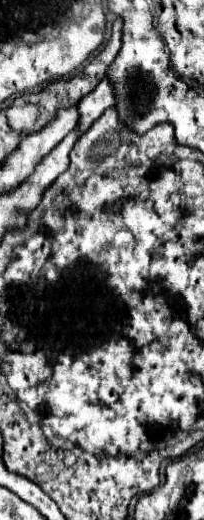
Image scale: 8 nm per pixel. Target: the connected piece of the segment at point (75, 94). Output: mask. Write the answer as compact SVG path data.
M117 17L117 19L115 19L115 25L113 25L113 35L111 35L109 41L101 47L101 51L97 53L97 57L95 57L89 65L85 65L85 67L81 69L81 73L77 73L77 75L73 75L73 77L69 77L69 79L53 81L53 83L47 85L43 91L39 91L39 93L35 93L35 95L25 95L25 97L23 97L27 103L37 105L37 109L39 109L39 117L37 117L37 121L35 121L35 129L41 129L41 127L53 117L53 113L55 113L59 107L69 107L69 105L77 103L85 93L89 93L89 91L93 91L93 89L97 87L97 83L105 77L107 67L113 63L113 59L117 57L117 53L119 53L119 49L121 49L121 27L123 27L123 19Z

